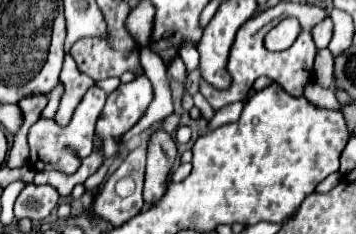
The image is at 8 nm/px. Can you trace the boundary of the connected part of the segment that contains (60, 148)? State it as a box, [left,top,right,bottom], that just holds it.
[27,85,107,173]

